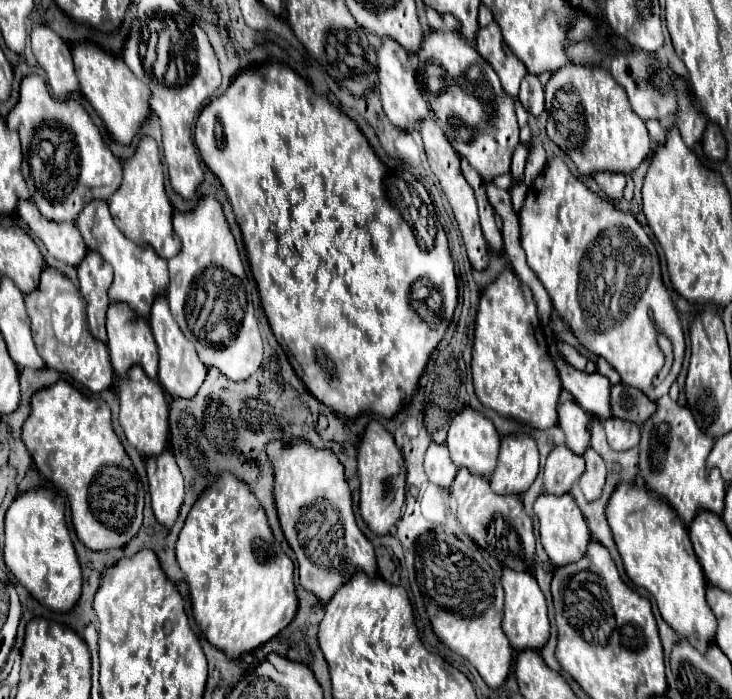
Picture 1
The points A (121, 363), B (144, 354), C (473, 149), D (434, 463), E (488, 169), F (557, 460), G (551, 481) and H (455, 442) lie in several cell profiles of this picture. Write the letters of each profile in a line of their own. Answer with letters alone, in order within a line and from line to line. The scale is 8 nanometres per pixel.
A B
C E
D
F G
H

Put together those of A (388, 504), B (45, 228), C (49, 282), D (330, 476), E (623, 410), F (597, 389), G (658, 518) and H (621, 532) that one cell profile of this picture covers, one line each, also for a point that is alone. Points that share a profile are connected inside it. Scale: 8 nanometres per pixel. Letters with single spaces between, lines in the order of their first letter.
A
B
C
D
E
F
G H

